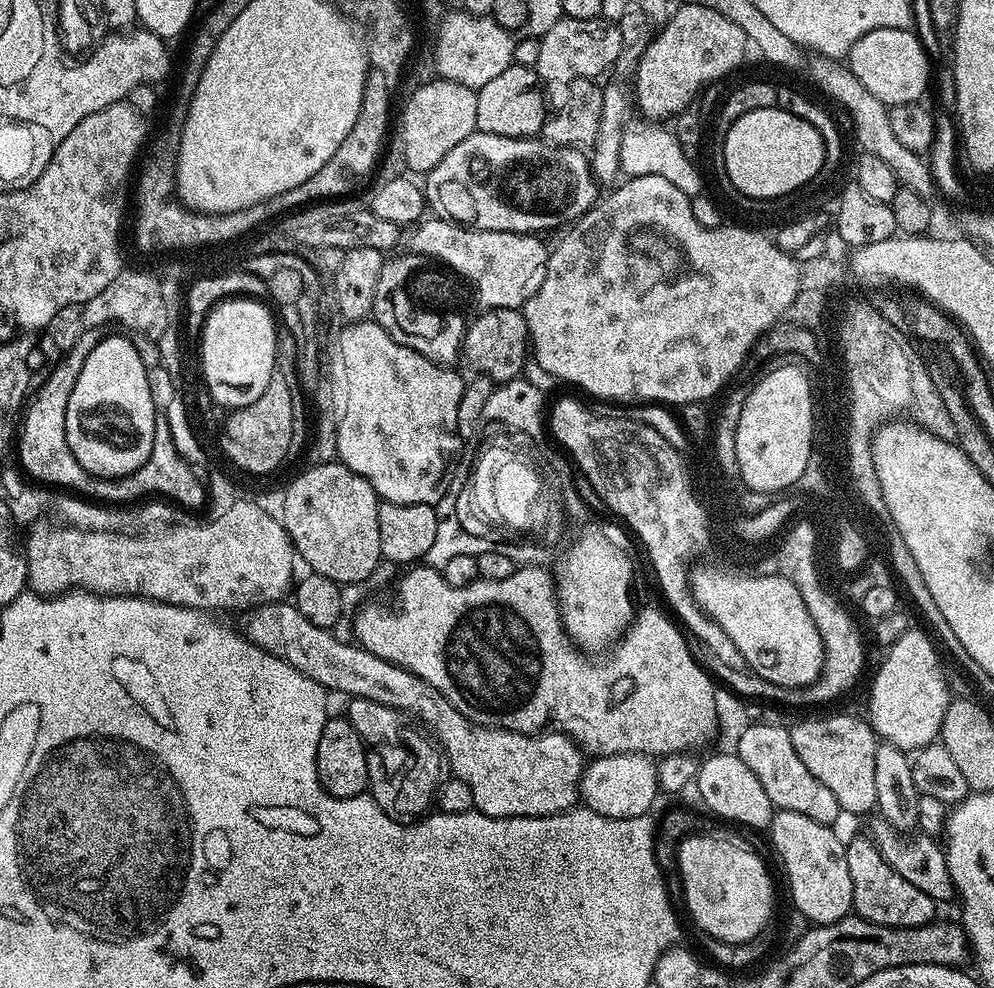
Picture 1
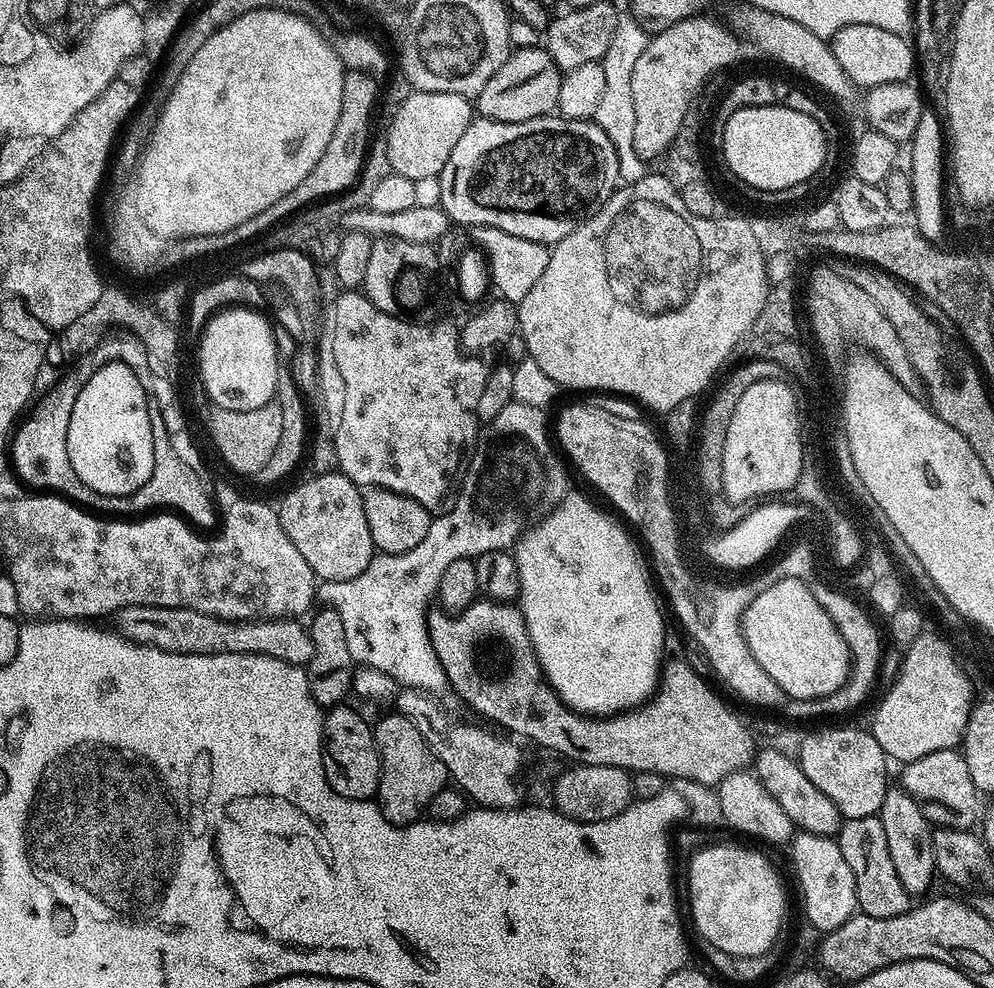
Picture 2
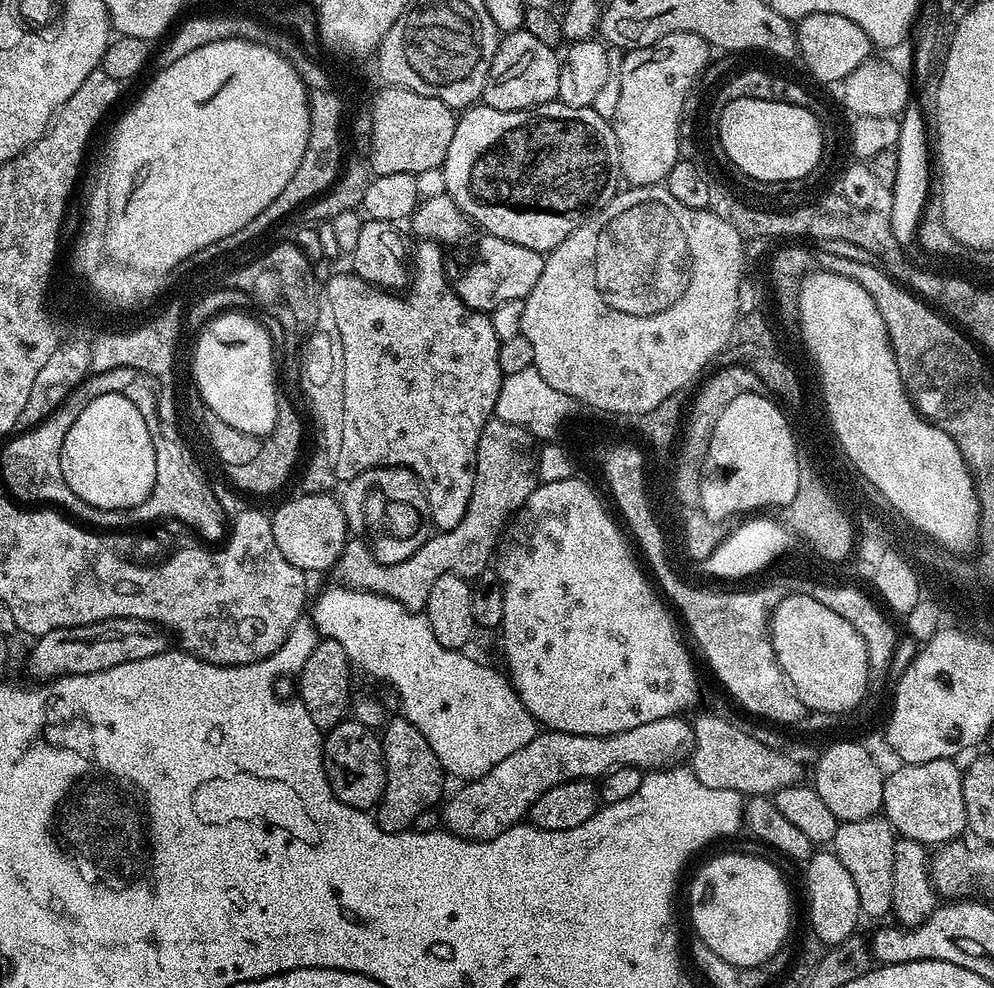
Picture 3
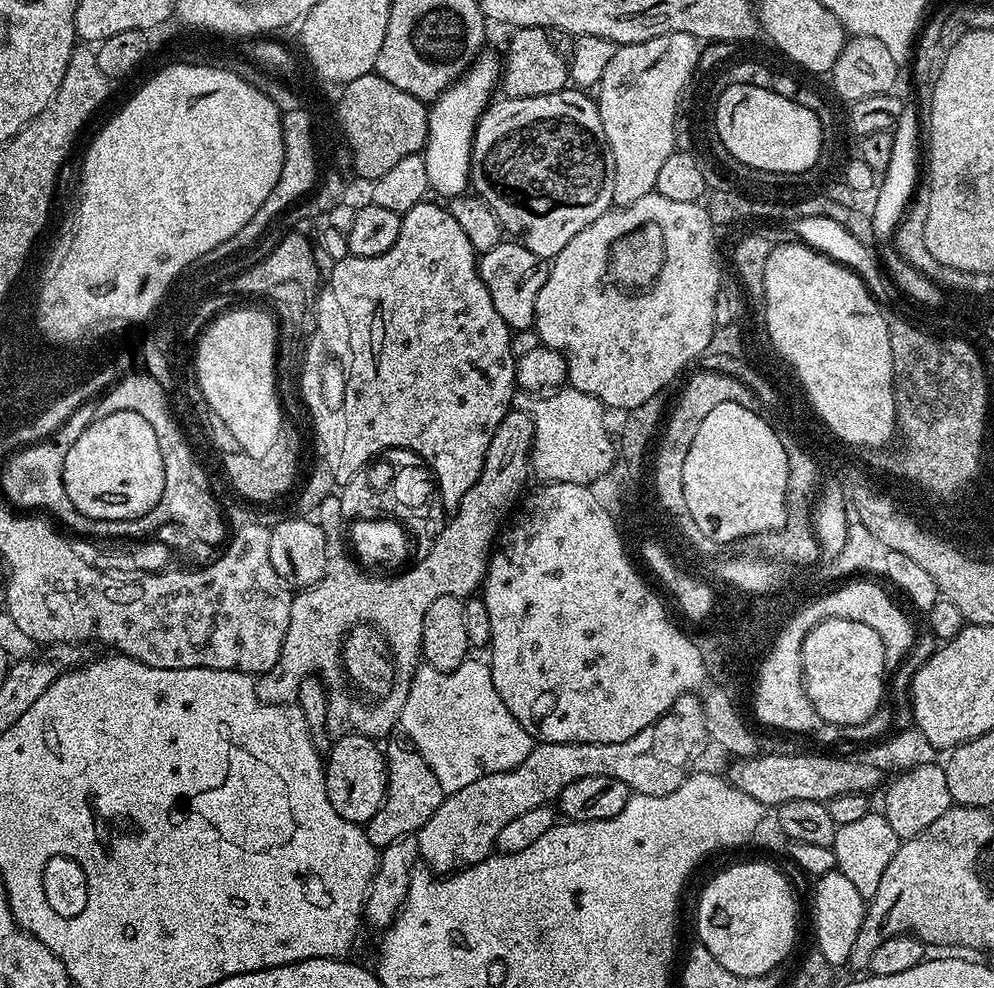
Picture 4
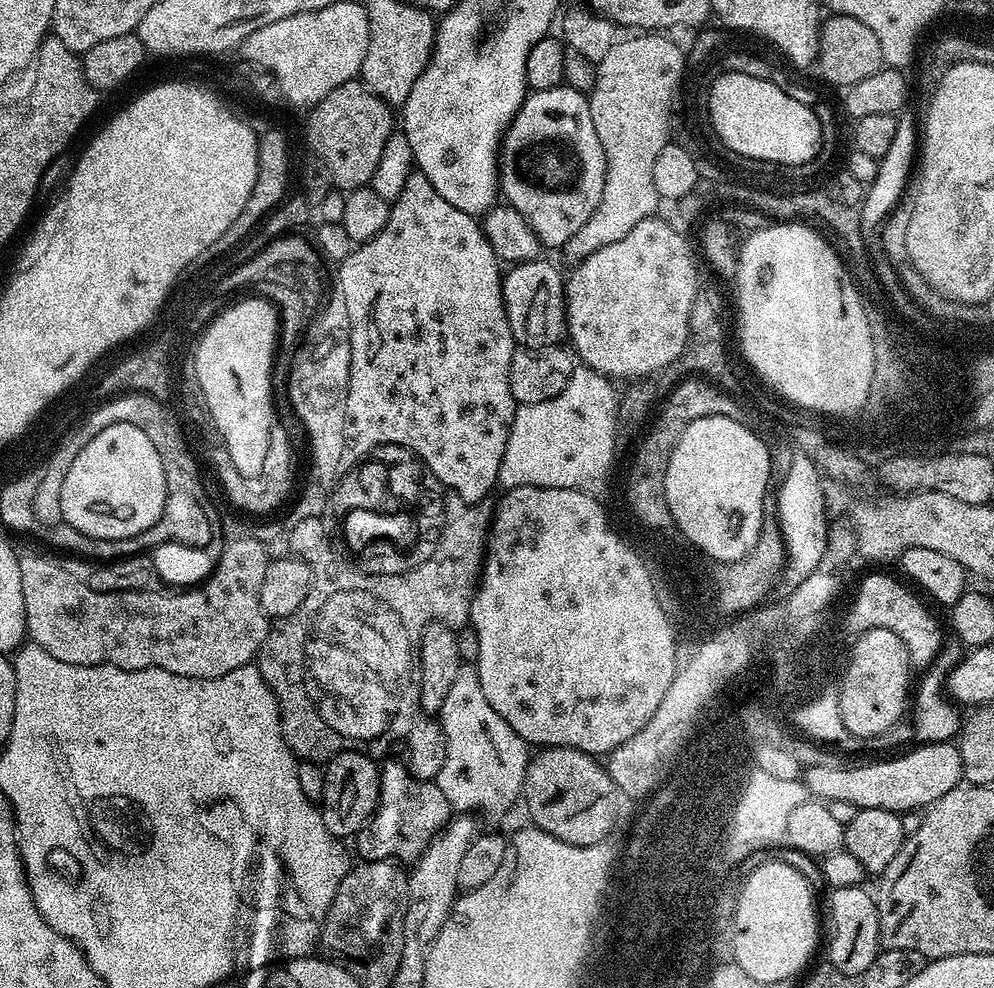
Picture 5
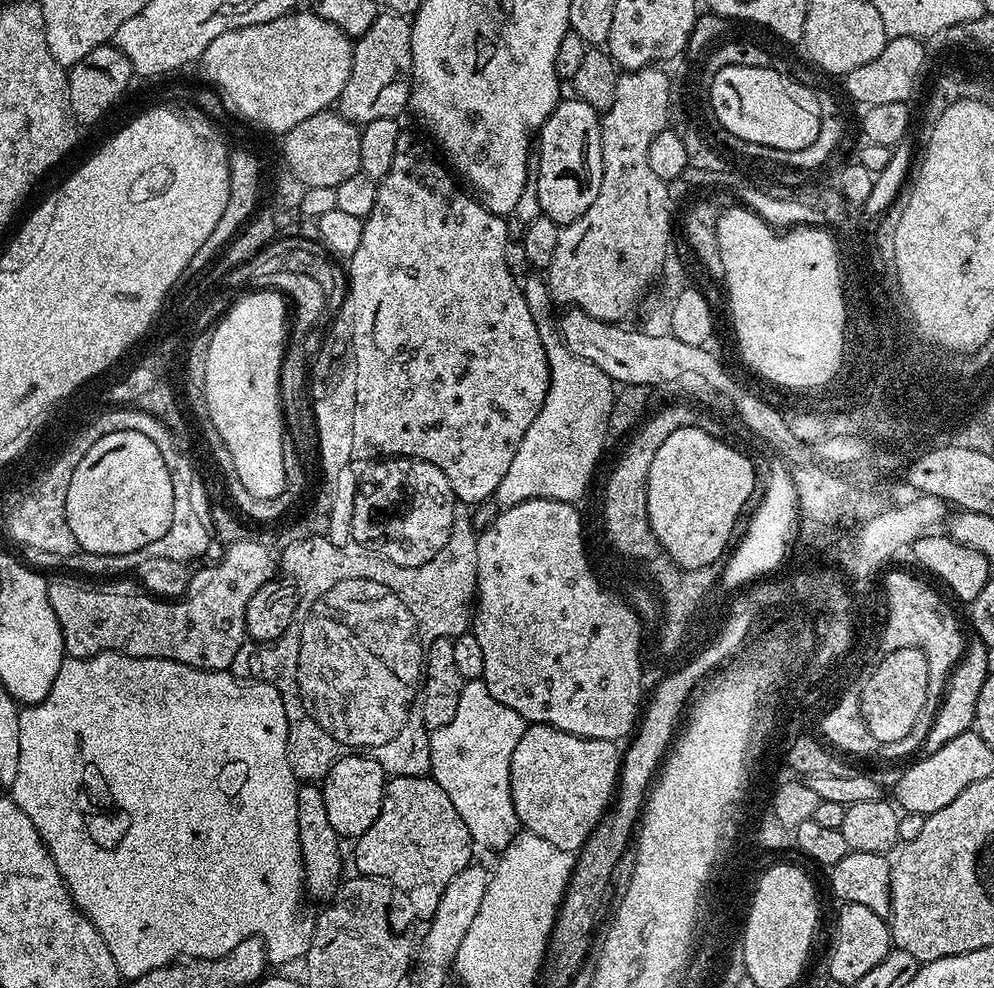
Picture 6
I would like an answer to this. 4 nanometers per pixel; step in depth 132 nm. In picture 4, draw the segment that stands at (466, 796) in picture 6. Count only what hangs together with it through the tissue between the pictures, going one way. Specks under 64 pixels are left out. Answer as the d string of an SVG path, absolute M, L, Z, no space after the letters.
M475 658L464 660L462 666L453 672L439 672L434 670L434 666L421 663L412 679L399 727L404 728L403 735L410 741L411 747L420 752L430 770L434 770L434 778L438 778L438 786L442 786L445 794L462 790L462 786L478 782L478 778L486 778L486 774L513 772L534 747L530 733L520 725L518 718L514 718L514 714L510 714L510 710L506 710L506 702L498 698L491 667Z

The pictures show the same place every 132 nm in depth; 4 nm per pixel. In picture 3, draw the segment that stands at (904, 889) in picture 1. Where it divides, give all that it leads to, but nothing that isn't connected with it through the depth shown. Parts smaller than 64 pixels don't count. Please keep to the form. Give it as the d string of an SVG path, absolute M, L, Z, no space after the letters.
M877 814L865 820L846 820L840 823L834 834L830 848L837 858L846 866L850 878L854 878L854 886L858 886L858 906L865 917L876 920L879 916L887 917L892 911L894 902L894 846L898 839L898 833L892 829L892 823Z

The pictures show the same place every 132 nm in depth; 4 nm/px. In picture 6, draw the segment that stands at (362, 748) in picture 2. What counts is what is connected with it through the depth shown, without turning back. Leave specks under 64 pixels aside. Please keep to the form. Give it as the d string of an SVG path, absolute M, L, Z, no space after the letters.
M344 754L333 763L331 770L322 781L324 797L326 798L326 815L330 817L330 826L342 838L359 838L374 826L374 818L382 810L382 798L384 797L384 786L386 783L385 765L374 762L367 754Z

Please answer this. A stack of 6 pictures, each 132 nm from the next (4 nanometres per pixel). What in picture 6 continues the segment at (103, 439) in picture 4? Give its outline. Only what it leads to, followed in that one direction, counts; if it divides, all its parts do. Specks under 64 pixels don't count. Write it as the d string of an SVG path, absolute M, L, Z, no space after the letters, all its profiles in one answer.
M118 430L116 433L98 438L94 446L86 451L82 462L78 462L74 474L70 474L70 486L66 490L66 522L70 526L70 530L74 530L74 538L79 542L81 549L84 552L92 552L95 556L121 556L131 552L141 552L146 546L158 542L158 538L162 538L162 534L166 534L166 530L170 530L173 510L174 486L171 484L170 472L162 460L162 454L158 452L158 446L154 446L154 443L150 442L149 438L143 434L134 433L131 430Z

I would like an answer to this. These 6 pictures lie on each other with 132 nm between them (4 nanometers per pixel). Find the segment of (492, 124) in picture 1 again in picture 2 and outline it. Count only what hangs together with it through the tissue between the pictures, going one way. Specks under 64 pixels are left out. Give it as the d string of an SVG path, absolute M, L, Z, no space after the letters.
M547 47L515 49L475 97L475 111L485 120L498 122L526 122L530 118L553 115L557 111L561 75L562 70L550 58Z

